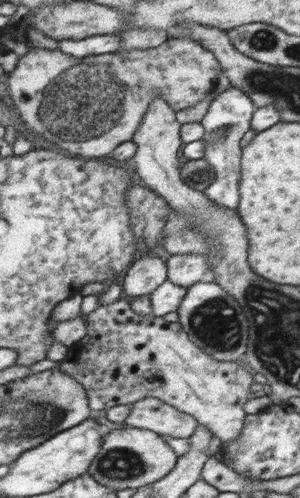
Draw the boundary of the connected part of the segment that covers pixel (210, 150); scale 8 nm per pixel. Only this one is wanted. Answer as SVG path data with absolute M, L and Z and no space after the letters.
M232 86L219 94L211 102L209 112L200 122L204 129L202 142L204 143L204 160L215 170L215 180L203 190L203 194L219 208L237 210L239 206L239 178L241 178L240 140L250 129L250 123L257 108L241 90Z

